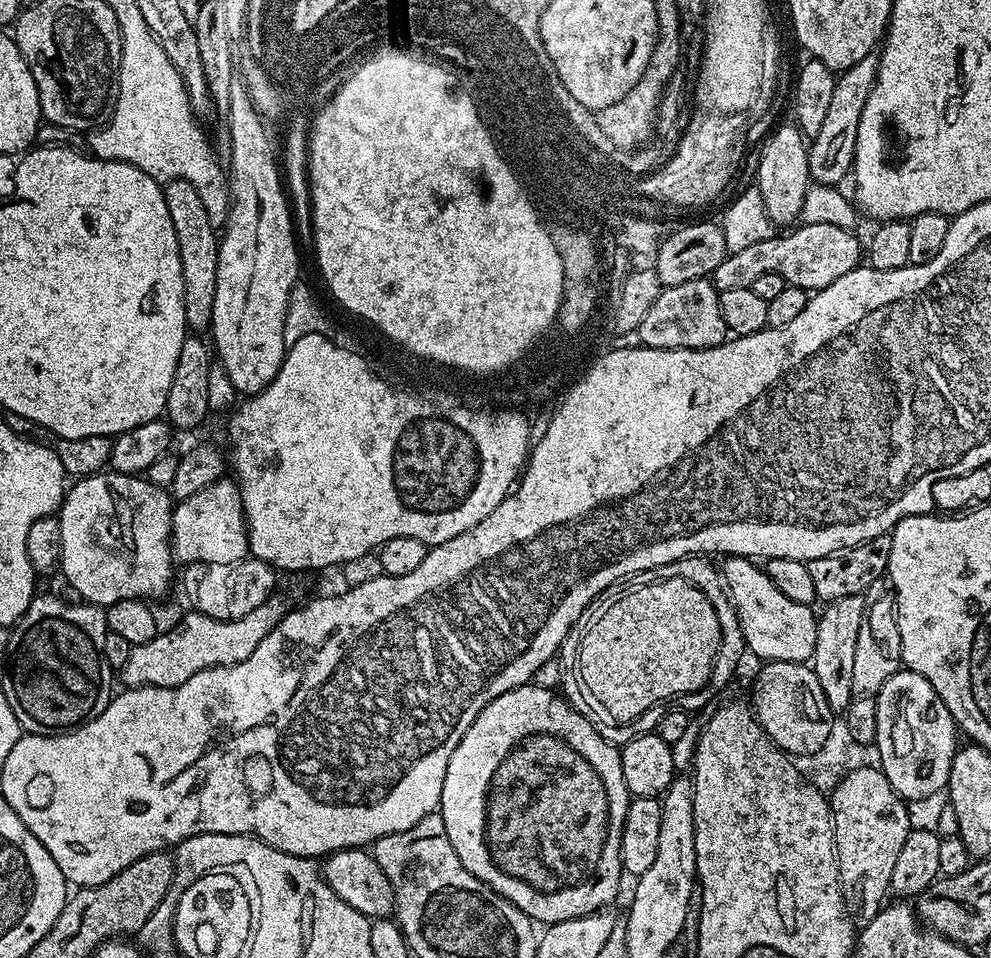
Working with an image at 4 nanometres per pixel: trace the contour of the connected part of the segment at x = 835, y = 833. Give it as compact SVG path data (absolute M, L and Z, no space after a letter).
M863 766L845 774L835 789L830 792L832 809L832 841L836 843L836 869L840 871L840 889L844 899L844 909L857 925L863 926L880 913L885 903L884 895L889 895L894 874L894 862L898 862L898 854L902 854L902 846L914 821L908 817L909 805L890 786L886 774L879 767Z

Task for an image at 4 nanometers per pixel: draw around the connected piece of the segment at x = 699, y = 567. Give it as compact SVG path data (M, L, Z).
M704 554L695 556L683 556L681 560L675 560L669 564L658 566L654 570L654 576L657 580L664 579L684 579L688 583L692 583L709 599L713 604L714 610L717 612L718 626L721 628L720 646L716 652L716 658L713 662L712 672L709 674L707 682L698 690L692 690L689 693L682 693L678 696L678 706L686 713L694 713L702 706L713 703L717 698L716 695L727 686L732 680L732 675L736 672L736 667L740 664L740 655L745 655L744 635L740 629L740 623L736 617L736 612L732 608L732 602L728 599L725 589L722 587L722 576L716 568L711 564L709 557Z

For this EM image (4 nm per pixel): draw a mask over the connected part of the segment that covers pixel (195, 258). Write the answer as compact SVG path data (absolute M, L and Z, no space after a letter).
M170 180L163 185L164 201L170 210L170 222L174 222L174 234L178 238L178 254L182 262L182 282L184 283L184 309L189 329L207 329L214 314L214 290L218 279L218 232L212 227L210 214L198 198L198 190L185 180Z

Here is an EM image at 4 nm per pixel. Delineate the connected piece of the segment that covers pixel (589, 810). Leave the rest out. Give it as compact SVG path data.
M531 682L520 688L510 690L498 698L494 698L476 715L470 730L462 734L462 742L454 746L454 754L450 754L450 762L446 766L446 778L442 782L442 798L438 809L446 822L446 834L450 838L450 846L458 854L462 866L474 874L486 886L490 886L502 898L506 898L518 910L522 910L534 922L541 920L547 926L566 922L570 918L591 916L609 907L608 903L616 896L622 877L620 863L620 839L622 826L626 820L630 797L626 778L622 778L622 762L620 748L613 741L607 740L595 723L588 721L585 713L574 710L563 695L550 688L539 688Z

